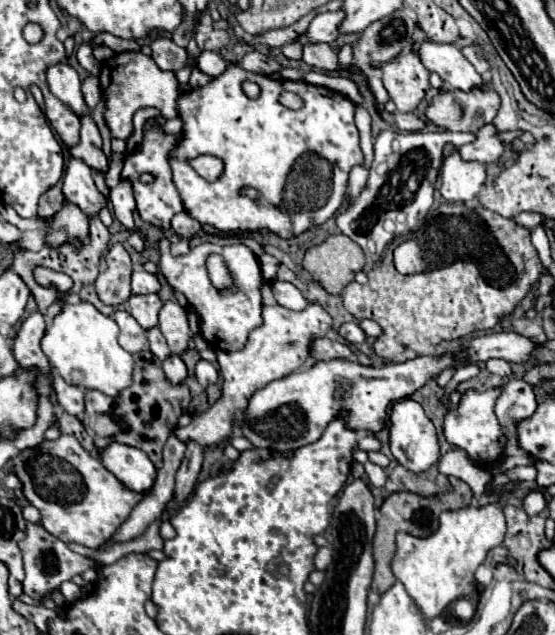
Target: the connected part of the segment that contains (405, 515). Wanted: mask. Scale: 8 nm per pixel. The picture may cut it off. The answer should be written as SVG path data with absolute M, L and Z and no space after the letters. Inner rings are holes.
M450 478L450 486L452 486L452 492L436 494L430 498L420 496L420 494L412 494L412 492L394 492L384 500L384 504L380 506L380 516L378 516L378 524L376 524L376 536L374 536L374 562L376 562L374 580L372 580L374 590L378 590L382 594L396 582L396 578L390 570L390 562L392 562L392 556L396 552L396 546L394 546L396 532L402 530L402 532L408 532L412 536L430 536L438 528L440 512L458 510L458 508L464 508L472 502L472 490L464 480Z

